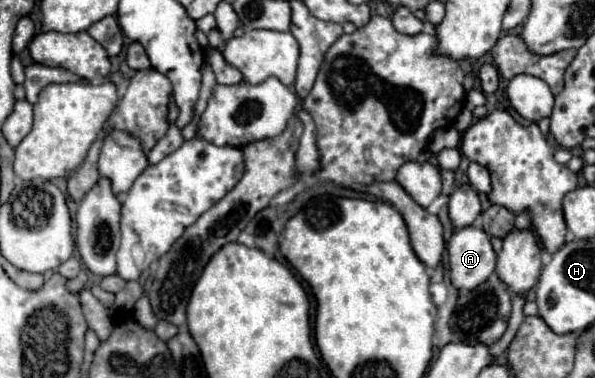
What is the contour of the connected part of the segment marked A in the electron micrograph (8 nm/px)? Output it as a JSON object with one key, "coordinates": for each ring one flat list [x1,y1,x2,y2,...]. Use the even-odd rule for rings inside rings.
{"coordinates":[[476,226,454,230,448,242,448,260,450,282,456,290,474,290,496,268,496,252,492,250,490,236]]}

